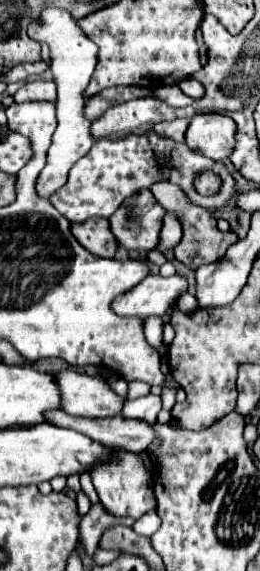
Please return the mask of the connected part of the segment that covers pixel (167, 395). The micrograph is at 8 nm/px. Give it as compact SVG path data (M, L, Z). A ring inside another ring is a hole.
M166 376L166 386L162 386L162 406L164 406L166 410L170 410L170 408L174 406L174 394L176 394L176 390L178 390L178 386L174 388L174 384L170 384L168 378L170 378L170 376Z

